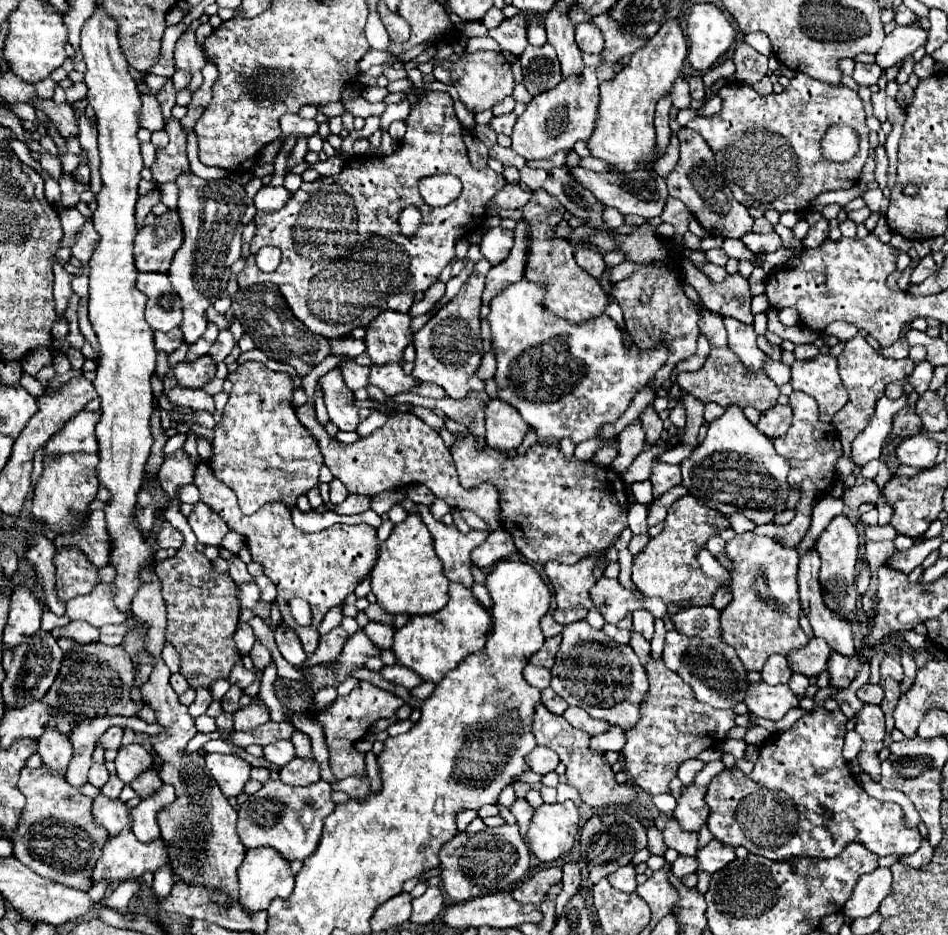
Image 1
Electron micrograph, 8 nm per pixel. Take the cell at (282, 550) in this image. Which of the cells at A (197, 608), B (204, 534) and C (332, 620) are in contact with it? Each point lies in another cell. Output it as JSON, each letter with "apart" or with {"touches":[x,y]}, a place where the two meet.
{"A":{"touches":[194,474]},"B":{"touches":[216,513]},"C":{"touches":[324,616]}}

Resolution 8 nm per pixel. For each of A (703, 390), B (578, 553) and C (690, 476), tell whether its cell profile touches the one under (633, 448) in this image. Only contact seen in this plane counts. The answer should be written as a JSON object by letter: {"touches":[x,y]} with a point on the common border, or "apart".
{"A":"apart","B":{"touches":[614,470]},"C":"apart"}

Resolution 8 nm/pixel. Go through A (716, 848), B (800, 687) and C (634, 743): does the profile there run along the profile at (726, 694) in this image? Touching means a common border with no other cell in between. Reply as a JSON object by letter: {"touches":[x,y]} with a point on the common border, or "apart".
{"A":"apart","B":"apart","C":{"touches":[692,688]}}

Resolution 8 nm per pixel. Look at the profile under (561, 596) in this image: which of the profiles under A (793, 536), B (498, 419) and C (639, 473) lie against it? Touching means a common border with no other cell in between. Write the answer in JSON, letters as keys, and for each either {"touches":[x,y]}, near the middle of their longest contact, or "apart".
{"A":"apart","B":"apart","C":"apart"}

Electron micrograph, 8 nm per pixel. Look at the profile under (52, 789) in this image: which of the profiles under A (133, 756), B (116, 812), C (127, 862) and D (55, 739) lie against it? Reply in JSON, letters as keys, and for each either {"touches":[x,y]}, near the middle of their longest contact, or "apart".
{"A":"apart","B":{"touches":[95,820]},"C":{"touches":[98,860]},"D":{"touches":[54,771]}}

